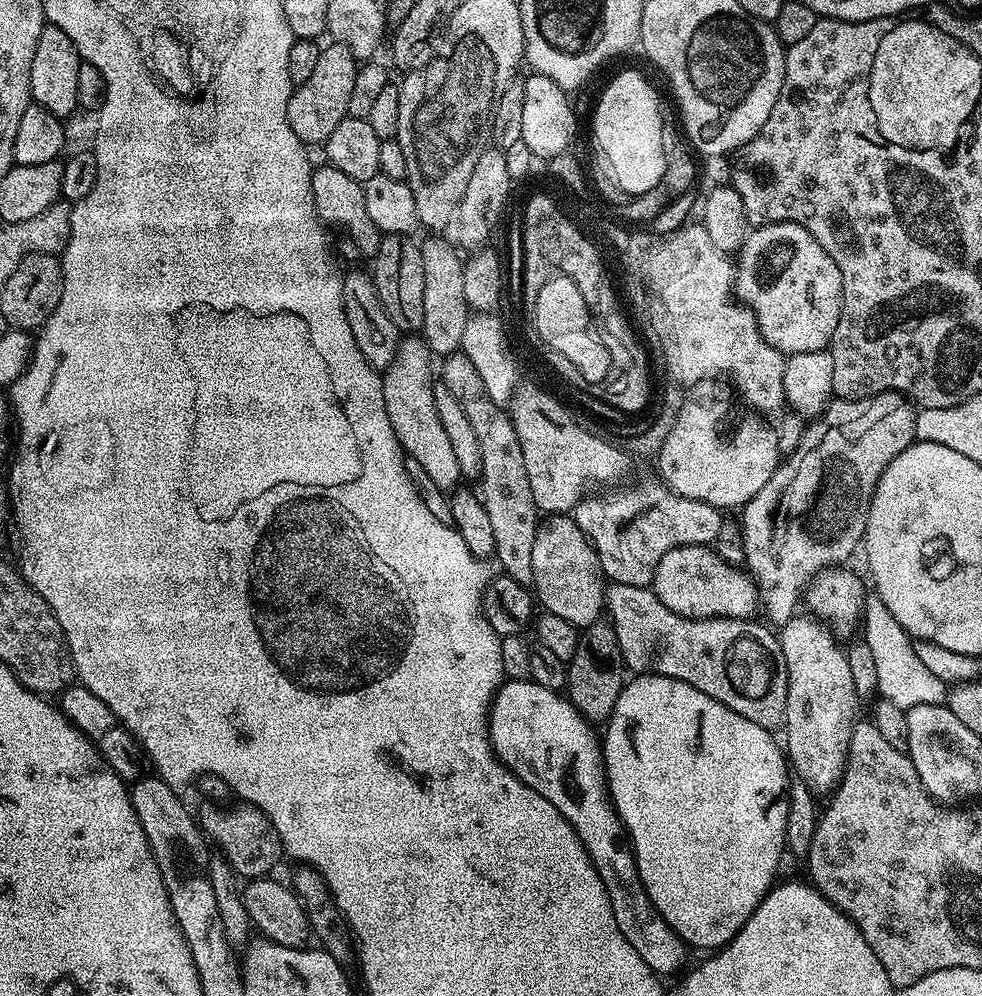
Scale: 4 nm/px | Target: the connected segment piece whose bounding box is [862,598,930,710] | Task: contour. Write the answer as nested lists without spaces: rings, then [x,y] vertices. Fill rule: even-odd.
[[[868,598],[864,602],[862,635],[874,654],[879,695],[905,710],[914,706],[926,706],[924,700],[916,700],[916,676],[928,676],[930,670],[918,659],[918,654],[914,654],[910,633],[900,625],[900,620],[894,618],[894,614],[880,598],[873,599]]]

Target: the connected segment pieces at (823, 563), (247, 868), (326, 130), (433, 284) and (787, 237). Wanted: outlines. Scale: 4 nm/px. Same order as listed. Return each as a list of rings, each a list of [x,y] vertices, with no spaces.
[[[883,392],[877,396],[868,396],[864,400],[833,399],[828,407],[805,427],[804,436],[798,442],[795,452],[791,453],[791,455],[781,463],[776,473],[772,476],[772,480],[766,482],[764,492],[768,494],[771,494],[771,492],[781,492],[782,494],[784,492],[812,492],[810,502],[806,504],[806,508],[796,510],[796,504],[794,504],[792,510],[782,508],[780,512],[774,512],[774,518],[770,518],[770,522],[764,524],[764,528],[768,529],[768,526],[770,526],[770,529],[774,530],[774,538],[770,541],[768,556],[752,556],[752,563],[748,566],[750,575],[756,582],[756,595],[758,597],[759,607],[762,609],[762,612],[768,615],[769,621],[767,620],[767,623],[769,625],[783,626],[787,620],[792,619],[794,613],[797,611],[796,603],[798,603],[799,600],[801,603],[802,593],[805,589],[807,589],[821,573],[848,562],[844,560],[850,559],[852,551],[854,551],[855,548],[857,551],[857,549],[861,547],[866,530],[866,522],[868,521],[868,515],[870,514],[870,508],[872,506],[872,499],[884,471],[890,466],[890,462],[894,462],[894,458],[898,458],[898,454],[902,454],[902,450],[906,450],[916,440],[916,414],[917,409],[914,407],[912,401],[909,400],[907,396],[903,396],[900,392]]]
[[[211,802],[201,803],[200,812],[198,811],[198,823],[201,832],[213,845],[220,847],[223,859],[230,865],[232,871],[240,878],[264,878],[280,864],[280,859],[285,859],[286,853],[282,846],[282,838],[278,838],[278,830],[274,830],[274,822],[266,818],[262,810],[251,806],[240,806],[244,808],[232,808],[233,806],[221,806]]]
[[[335,42],[329,45],[328,49],[325,47],[321,51],[310,78],[293,87],[288,103],[290,130],[294,130],[294,134],[298,134],[298,138],[306,146],[323,145],[330,138],[330,134],[334,134],[338,122],[349,117],[350,93],[354,91],[358,61],[350,46]]]
[[[444,238],[423,241],[422,271],[426,273],[426,286],[422,289],[422,326],[420,332],[428,349],[437,357],[445,358],[453,352],[461,351],[462,334],[466,331],[466,322],[470,319],[470,309],[465,297],[463,282],[465,261],[456,253],[455,243],[447,244]]]
[[[761,224],[753,227],[751,231],[749,231],[748,236],[744,240],[744,245],[740,247],[738,253],[738,261],[734,270],[734,292],[743,303],[747,304],[748,307],[755,312],[756,321],[760,326],[760,332],[766,338],[766,342],[770,342],[779,352],[785,354],[825,351],[832,343],[832,335],[838,326],[840,307],[844,304],[842,274],[838,274],[838,266],[834,266],[834,258],[830,258],[830,254],[826,254],[826,250],[822,250],[822,246],[818,246],[816,239],[814,239],[806,229],[797,224]]]

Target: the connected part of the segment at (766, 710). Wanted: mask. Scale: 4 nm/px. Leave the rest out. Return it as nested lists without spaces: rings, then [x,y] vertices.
[[[609,583],[606,588],[606,616],[614,634],[618,634],[618,646],[622,650],[624,666],[629,673],[678,678],[678,682],[686,682],[694,686],[694,690],[710,694],[710,698],[730,706],[734,714],[742,714],[742,718],[758,722],[758,726],[776,730],[783,725],[788,689],[786,658],[782,658],[782,646],[777,633],[771,627],[763,623],[755,624],[757,621],[752,618],[686,618],[682,614],[674,614],[674,610],[667,608],[651,587],[613,583]]]

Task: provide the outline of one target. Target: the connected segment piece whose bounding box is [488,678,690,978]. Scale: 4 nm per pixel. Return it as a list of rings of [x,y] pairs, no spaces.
[[[531,678],[505,679],[492,698],[488,738],[497,760],[572,823],[606,886],[618,930],[634,946],[638,958],[661,978],[674,975],[690,955],[690,949],[658,914],[642,886],[628,833],[608,795],[602,740],[597,729],[560,692],[546,690],[546,686],[538,686]]]

